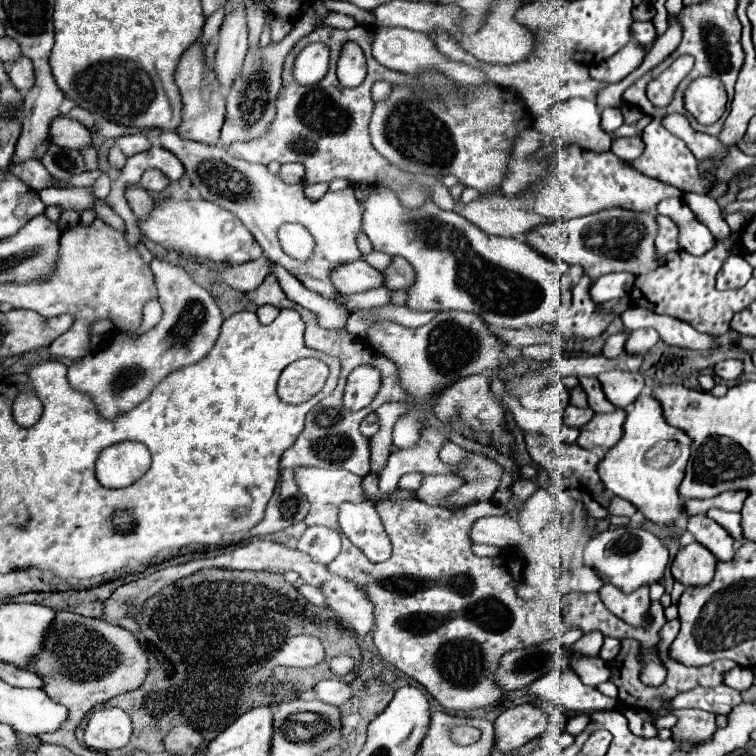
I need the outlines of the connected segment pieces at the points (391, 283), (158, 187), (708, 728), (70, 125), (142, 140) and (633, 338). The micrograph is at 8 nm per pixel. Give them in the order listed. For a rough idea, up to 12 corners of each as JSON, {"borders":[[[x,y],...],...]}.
{"borders":[[[395,256],[383,270],[389,290],[413,284],[413,268]],[[147,168],[139,184],[149,192],[161,192],[167,178]],[[679,710],[673,736],[709,740],[717,728],[711,712]],[[59,114],[49,126],[49,142],[77,148],[91,142],[81,122]],[[145,134],[117,140],[125,156],[135,156],[151,146]],[[653,328],[631,332],[625,350],[647,352],[659,334]]]}

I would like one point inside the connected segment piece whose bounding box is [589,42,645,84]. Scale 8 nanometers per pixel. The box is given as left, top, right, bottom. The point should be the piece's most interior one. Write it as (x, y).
(613, 70)

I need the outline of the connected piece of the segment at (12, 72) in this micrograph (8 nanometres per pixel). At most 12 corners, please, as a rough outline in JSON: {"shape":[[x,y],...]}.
{"shape":[[25,56],[11,62],[7,74],[21,92],[33,86],[33,64]]}

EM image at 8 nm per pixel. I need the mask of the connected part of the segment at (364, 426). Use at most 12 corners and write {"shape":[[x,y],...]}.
{"shape":[[369,416],[361,422],[359,432],[365,438],[377,432],[377,416]]}

